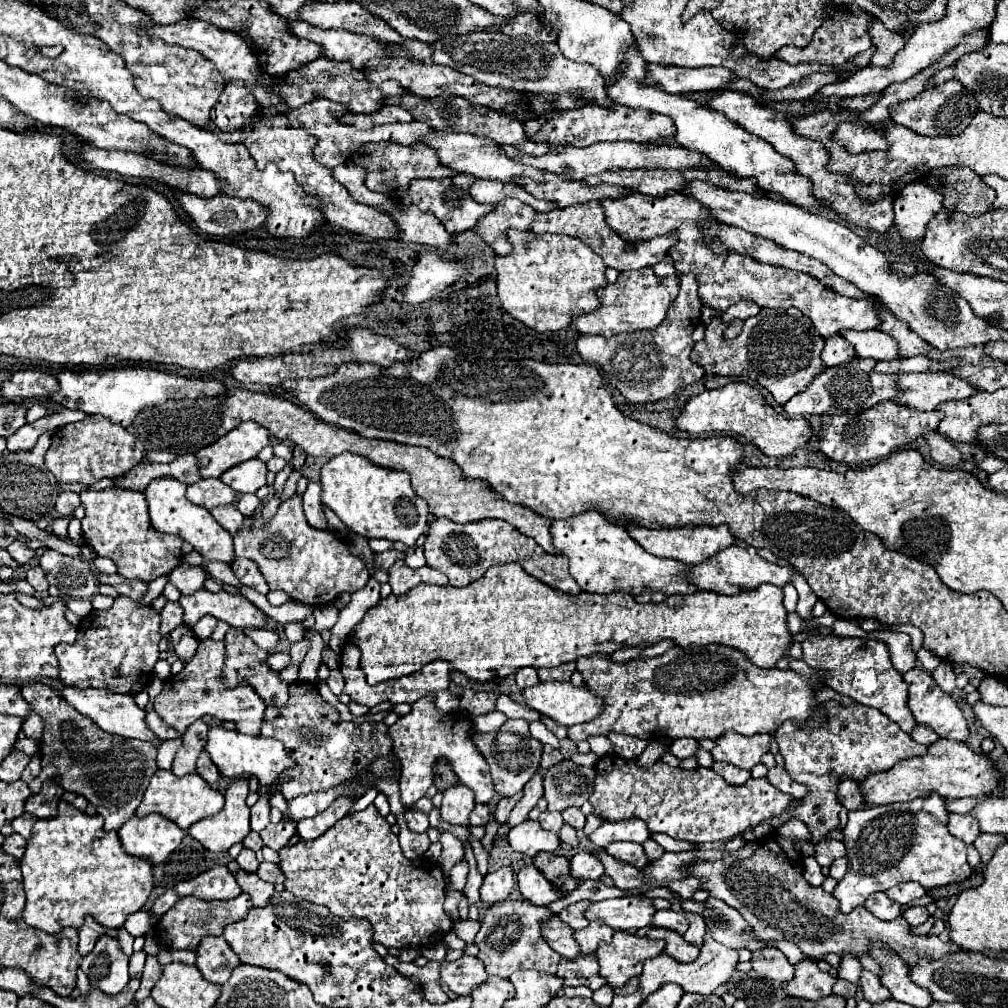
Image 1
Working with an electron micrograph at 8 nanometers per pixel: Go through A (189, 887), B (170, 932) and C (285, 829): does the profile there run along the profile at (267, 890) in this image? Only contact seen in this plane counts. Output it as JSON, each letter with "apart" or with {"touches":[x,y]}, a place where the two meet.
{"A":{"touches":[234,876]},"B":{"touches":[249,896]},"C":"apart"}

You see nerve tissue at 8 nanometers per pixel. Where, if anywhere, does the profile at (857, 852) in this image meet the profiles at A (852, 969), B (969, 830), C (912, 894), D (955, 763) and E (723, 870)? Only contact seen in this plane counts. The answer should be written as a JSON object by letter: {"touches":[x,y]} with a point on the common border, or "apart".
{"A":"apart","B":{"touches":[951,833]},"C":{"touches":[907,881]},"D":{"touches":[908,800]},"E":{"touches":[840,909]}}

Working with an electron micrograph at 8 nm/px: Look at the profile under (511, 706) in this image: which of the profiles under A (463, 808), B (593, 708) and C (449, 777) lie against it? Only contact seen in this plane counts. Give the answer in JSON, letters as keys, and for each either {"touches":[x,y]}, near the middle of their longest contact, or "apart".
{"A":"apart","B":{"touches":[533,709]},"C":"apart"}

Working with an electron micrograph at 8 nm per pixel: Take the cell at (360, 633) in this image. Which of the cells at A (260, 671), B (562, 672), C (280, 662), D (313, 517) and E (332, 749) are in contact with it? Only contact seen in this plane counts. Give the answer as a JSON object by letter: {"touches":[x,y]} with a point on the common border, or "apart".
{"A":"apart","B":{"touches":[557,665]},"C":"apart","D":"apart","E":"apart"}

